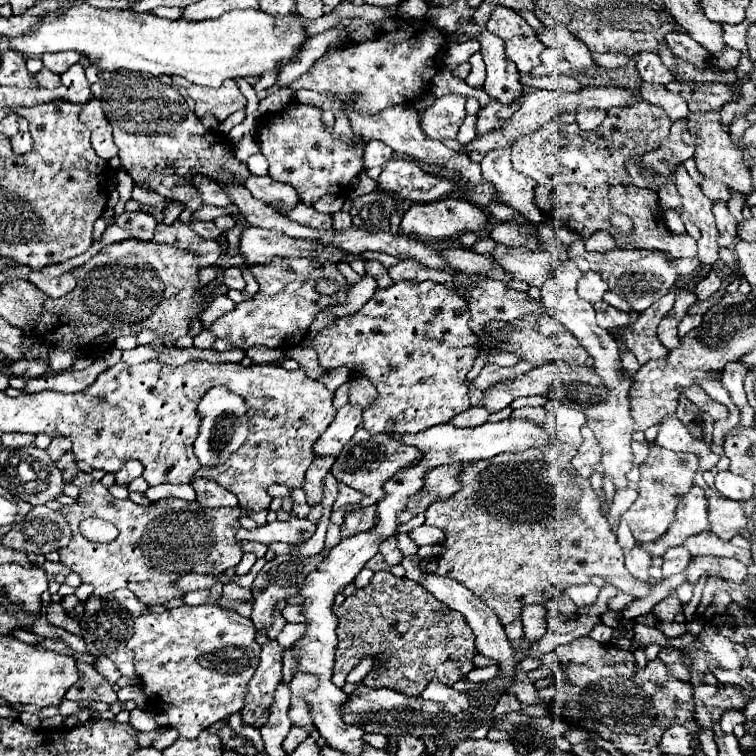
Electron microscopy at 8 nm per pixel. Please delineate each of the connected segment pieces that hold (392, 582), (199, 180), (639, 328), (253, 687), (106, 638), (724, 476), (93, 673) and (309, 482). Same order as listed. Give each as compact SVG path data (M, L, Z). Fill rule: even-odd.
M385 570L375 572L369 586L347 596L343 604L335 604L333 614L339 620L333 682L339 688L363 656L371 656L379 666L378 671L365 677L364 685L393 688L407 696L419 696L431 680L451 686L473 670L471 658L477 650L473 644L473 630L465 624L465 618L437 602L431 592L425 592L409 578L399 578ZM425 636L427 640L423 640Z
M195 176L193 182L197 184L199 192L201 192L201 198L203 198L203 204L213 204L213 206L219 206L219 208L225 208L231 202L231 198L227 196L227 192L223 190L221 184L217 184L215 180L207 178L207 176Z
M681 286L673 288L673 292L665 294L661 300L657 300L653 306L649 306L645 312L641 312L635 322L619 328L619 332L615 334L615 340L619 344L633 350L639 364L667 356L669 350L661 348L661 344L655 338L655 330L657 330L657 324L661 322L661 318L673 308L677 292L681 292Z
M269 640L261 650L261 662L257 672L249 682L249 692L245 696L245 706L241 710L243 724L257 724L263 714L269 714L273 706L273 694L281 682L281 656L283 648Z
M117 590L103 598L89 596L85 602L83 622L87 622L87 626L81 626L81 632L83 632L83 640L89 648L89 652L93 656L111 658L125 678L135 676L133 652L127 648L127 640L129 640L129 636L133 636L133 620L145 612L147 612L147 606L141 604L141 600L137 600L137 596L133 596L133 592L129 592L129 590Z
M719 472L715 476L715 486L717 490L731 498L731 500L747 500L753 496L753 484L741 476L735 476L733 472Z
M77 660L77 668L81 668L81 680L73 684L73 688L69 688L69 692L65 694L67 700L87 698L87 700L101 700L107 704L117 702L117 692L113 690L113 686L91 664Z
M315 458L305 474L305 482L303 482L303 490L307 494L307 502L311 506L319 504L323 500L323 478L325 474L331 470L333 466L333 458Z

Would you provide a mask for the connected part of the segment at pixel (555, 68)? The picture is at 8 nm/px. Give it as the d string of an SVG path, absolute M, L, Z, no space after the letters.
M545 48L545 52L541 54L541 64L531 74L535 74L535 76L567 74L567 60L555 48Z

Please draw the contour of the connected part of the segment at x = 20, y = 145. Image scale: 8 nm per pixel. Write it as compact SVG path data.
M19 132L17 136L13 136L11 146L13 146L13 152L19 152L19 154L29 152L29 150L31 150L31 146L33 146L31 134L29 134L29 132Z

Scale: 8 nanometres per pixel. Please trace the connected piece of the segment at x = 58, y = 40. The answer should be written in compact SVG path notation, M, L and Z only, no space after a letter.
M77 4L71 10L57 14L51 12L45 16L43 24L35 30L25 32L19 38L11 40L11 48L19 50L25 58L41 58L45 52L61 52L61 50L77 50L85 54L91 62L99 60L101 70L133 70L133 72L149 72L149 74L179 74L185 76L193 84L219 88L229 78L241 76L263 76L269 70L275 70L299 56L303 46L309 42L307 24L311 20L293 12L293 16L269 16L261 10L237 10L225 12L215 20L167 20L157 18L149 12L137 14L131 10L99 10L89 4Z

